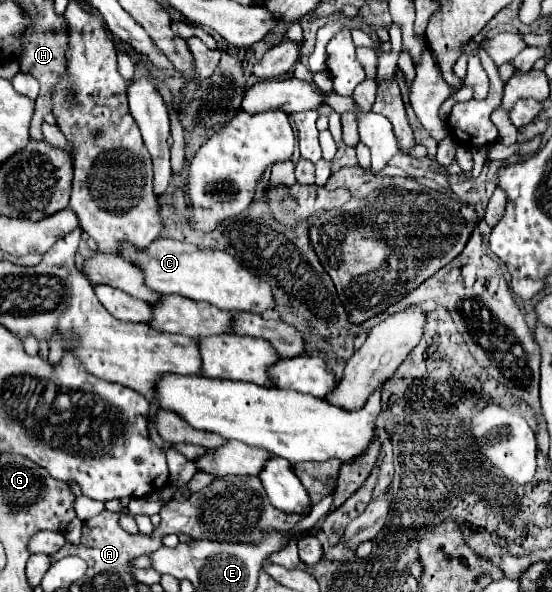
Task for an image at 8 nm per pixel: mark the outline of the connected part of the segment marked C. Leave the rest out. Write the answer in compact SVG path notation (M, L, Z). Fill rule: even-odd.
M160 236L144 250L132 250L132 246L124 246L122 258L134 266L140 266L140 270L144 270L144 284L158 294L178 294L190 300L204 300L230 312L252 310L256 306L258 314L264 314L274 306L270 286L242 268L228 252L206 250L188 242Z

